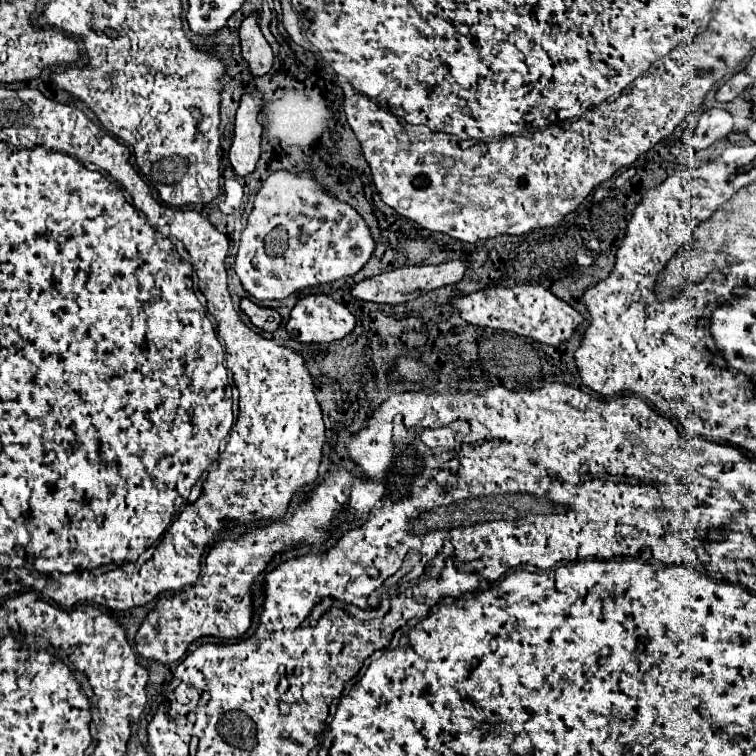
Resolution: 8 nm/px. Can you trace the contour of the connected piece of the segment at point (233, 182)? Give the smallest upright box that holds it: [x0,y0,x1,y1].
[220,177,242,215]

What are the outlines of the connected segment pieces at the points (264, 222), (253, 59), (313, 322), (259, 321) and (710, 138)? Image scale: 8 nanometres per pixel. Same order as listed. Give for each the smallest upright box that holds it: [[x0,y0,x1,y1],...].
[[234,169,374,301],[240,13,274,75],[286,295,354,343],[240,299,282,331],[684,109,734,149]]

